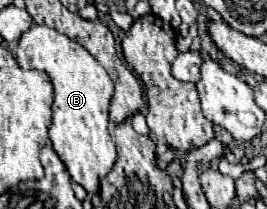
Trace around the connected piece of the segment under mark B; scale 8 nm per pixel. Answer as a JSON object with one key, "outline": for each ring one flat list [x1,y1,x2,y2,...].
{"outline":[[34,23,22,35,18,49,16,49,16,61,22,69,38,69,50,77,50,81,54,85,54,93,56,93,54,105,52,105,52,125,48,129,52,147,58,153,58,157,64,161,72,181,80,183,88,193,98,193,100,177,102,175,106,177,116,163,116,147,108,133,108,107,110,107,110,99,114,93,114,83,108,77,106,69,80,43,72,41,70,37,66,37,46,25,38,25,38,23]]}

